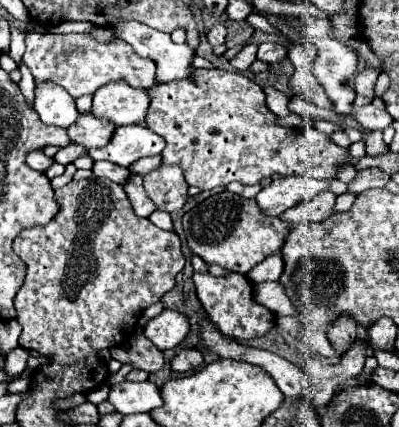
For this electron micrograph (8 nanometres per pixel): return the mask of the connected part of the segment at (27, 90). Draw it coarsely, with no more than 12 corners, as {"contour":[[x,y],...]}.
{"contour":[[21,65],[23,79],[19,81],[23,97],[33,109],[35,81],[25,65]]}

